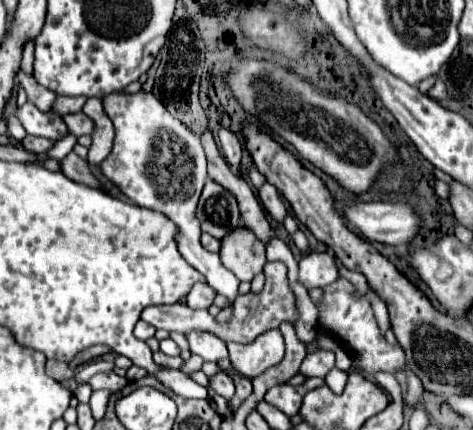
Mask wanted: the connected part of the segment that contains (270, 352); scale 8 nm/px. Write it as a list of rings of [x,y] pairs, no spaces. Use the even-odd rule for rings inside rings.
[[[270,329],[248,345],[230,341],[228,351],[234,369],[244,377],[254,379],[284,359],[284,337],[278,329]]]

